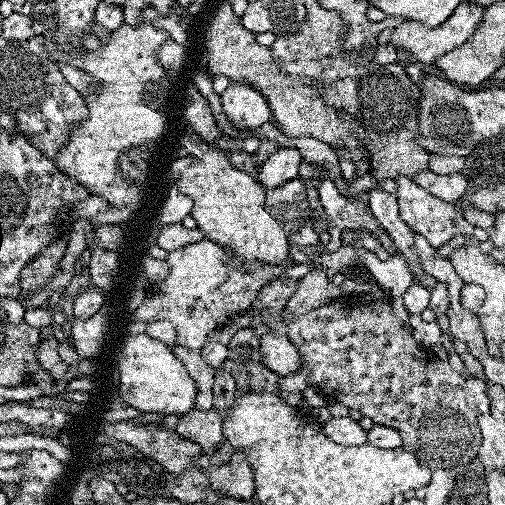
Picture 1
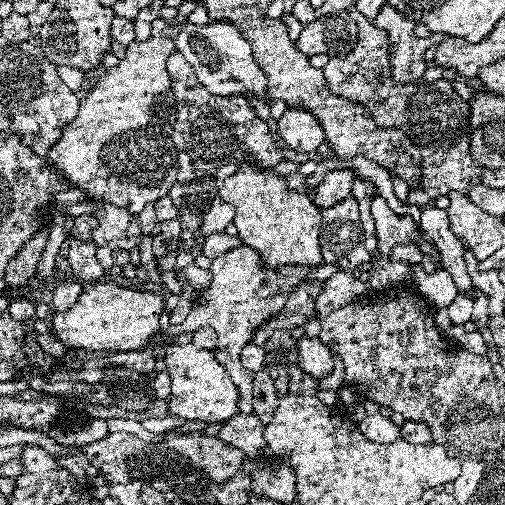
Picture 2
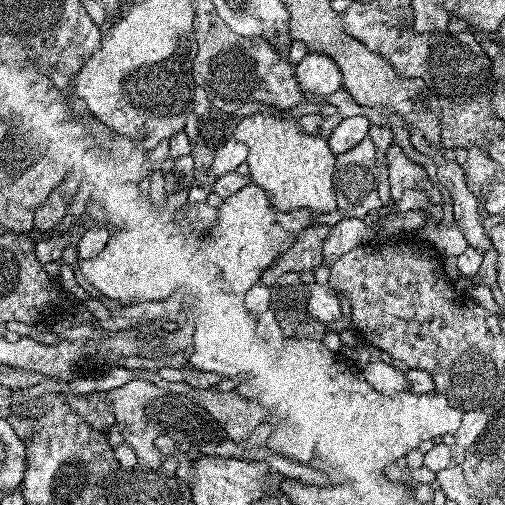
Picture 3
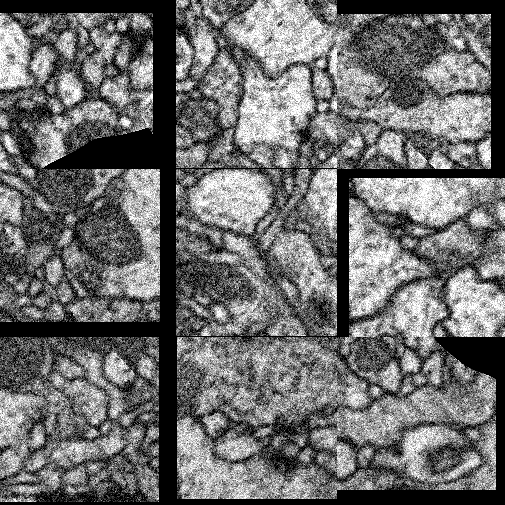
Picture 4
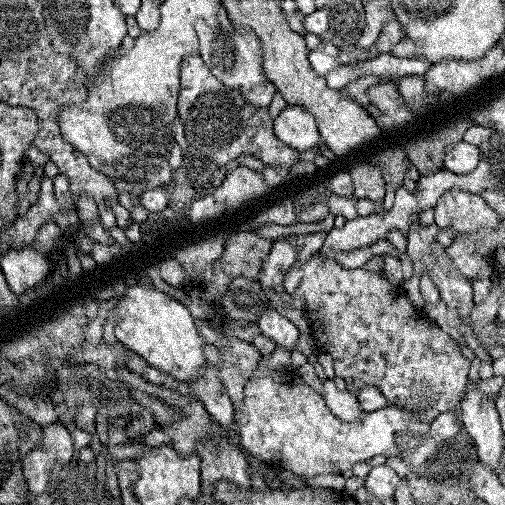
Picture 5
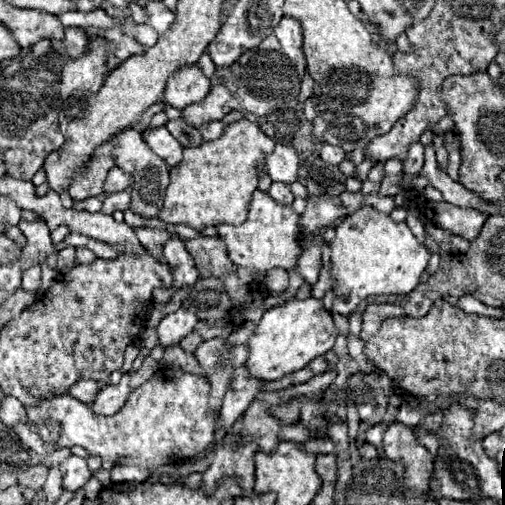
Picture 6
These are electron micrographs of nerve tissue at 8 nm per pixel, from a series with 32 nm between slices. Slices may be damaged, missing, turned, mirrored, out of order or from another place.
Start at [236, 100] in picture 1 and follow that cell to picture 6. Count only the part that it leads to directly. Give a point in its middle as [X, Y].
[191, 85]

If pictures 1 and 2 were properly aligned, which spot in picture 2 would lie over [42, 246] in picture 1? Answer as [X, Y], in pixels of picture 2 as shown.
[25, 239]

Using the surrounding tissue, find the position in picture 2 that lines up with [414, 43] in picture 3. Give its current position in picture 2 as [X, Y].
[393, 95]

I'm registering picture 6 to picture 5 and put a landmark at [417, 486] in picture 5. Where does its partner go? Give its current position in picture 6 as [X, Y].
[40, 473]

